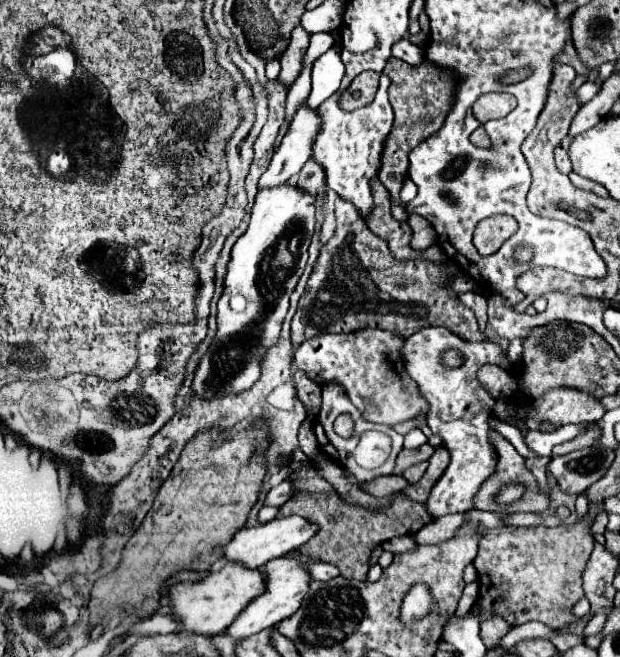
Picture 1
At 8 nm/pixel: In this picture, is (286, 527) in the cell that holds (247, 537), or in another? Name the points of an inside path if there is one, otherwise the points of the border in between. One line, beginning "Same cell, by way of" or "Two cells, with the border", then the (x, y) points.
Same cell, by way of (266, 534)

